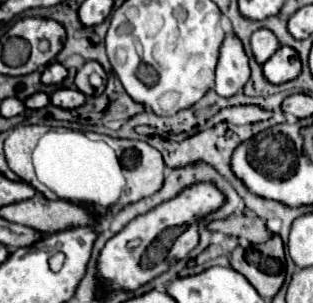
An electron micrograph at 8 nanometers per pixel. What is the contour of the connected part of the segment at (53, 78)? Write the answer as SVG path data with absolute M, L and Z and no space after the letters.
M57 61L47 63L47 67L41 73L41 79L43 79L45 85L59 85L65 77L67 77L67 69Z

